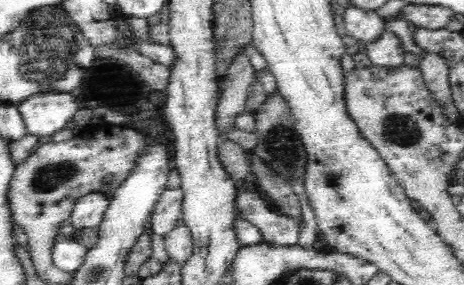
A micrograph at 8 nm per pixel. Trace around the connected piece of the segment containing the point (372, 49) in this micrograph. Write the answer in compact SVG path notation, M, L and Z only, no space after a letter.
M384 31L381 38L374 43L366 45L365 51L372 65L378 68L397 70L405 66L403 56L406 52L403 45L397 40L397 37L387 31Z

